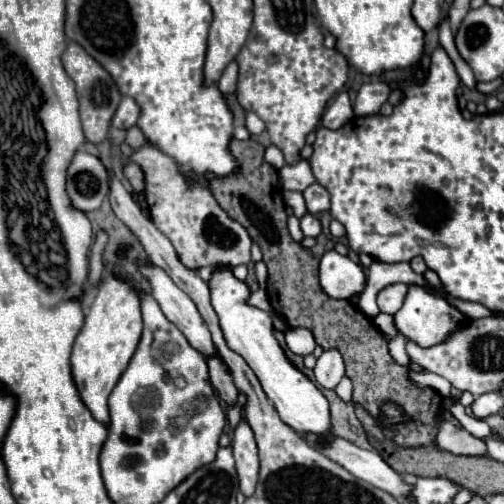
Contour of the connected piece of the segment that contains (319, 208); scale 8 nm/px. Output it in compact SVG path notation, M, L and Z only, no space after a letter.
M313 183L309 185L305 191L305 203L307 203L307 211L317 215L317 213L323 213L323 211L329 211L331 209L331 203L329 203L329 191L325 187L321 187L319 183Z

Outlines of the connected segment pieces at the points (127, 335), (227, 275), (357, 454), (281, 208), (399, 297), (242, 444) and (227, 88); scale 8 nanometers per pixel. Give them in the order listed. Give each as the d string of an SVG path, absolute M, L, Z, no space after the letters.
M113 273L107 275L99 285L97 297L85 317L71 353L71 373L81 401L103 425L109 425L109 393L129 365L129 359L133 357L135 347L141 339L141 329L141 303L137 303L133 287L129 287L129 283L121 283L121 279L113 279Z
M217 265L213 267L211 279L209 279L209 293L211 293L211 305L219 317L219 325L223 331L223 339L237 355L241 355L247 365L257 375L261 389L265 391L267 399L273 403L275 411L279 413L281 421L289 425L299 435L317 435L317 437L329 437L331 435L331 415L329 415L329 403L325 395L315 387L315 383L303 375L285 355L281 349L269 313L251 307L247 301L251 297L251 289L247 281L241 281L233 275L231 267Z
M333 437L333 443L329 443L329 447L321 447L317 439L305 439L305 441L315 449L319 449L325 457L345 467L357 479L367 481L377 489L387 491L393 497L409 497L413 491L413 485L405 483L403 475L399 475L393 467L389 467L377 451L361 449L339 437Z
M231 141L231 151L239 161L239 173L231 177L217 179L215 175L207 175L209 189L221 209L237 223L241 223L251 239L255 239L261 247L263 261L269 269L267 293L271 307L283 315L289 327L305 327L313 333L315 341L323 347L337 347L343 351L347 375L353 381L353 401L361 403L371 415L377 417L379 405L385 401L399 403L407 415L413 419L407 425L383 429L387 437L391 437L397 445L403 447L419 447L431 445L437 433L435 419L441 413L441 395L431 387L419 389L407 379L407 367L397 365L387 349L385 335L377 329L373 319L363 315L359 307L351 301L329 297L319 285L319 261L325 253L327 237L319 235L317 245L313 249L303 249L297 245L285 221L285 205L283 205L283 189L279 181L279 173L265 159L265 147L257 141Z
M395 283L395 285L389 285L385 287L379 295L377 295L377 305L383 313L397 313L405 301L405 295L407 295L407 285L405 283Z
M241 421L233 431L233 457L237 463L237 475L243 495L253 495L257 479L259 479L259 457L253 431L247 421Z
M231 61L231 63L225 67L225 71L223 71L221 79L219 79L219 89L221 89L223 93L233 93L233 91L235 91L235 85L237 85L237 75L239 75L237 63Z

